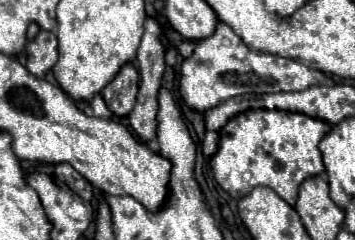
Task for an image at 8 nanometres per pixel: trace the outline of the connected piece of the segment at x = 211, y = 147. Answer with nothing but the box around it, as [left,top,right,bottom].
[202,132,220,157]

